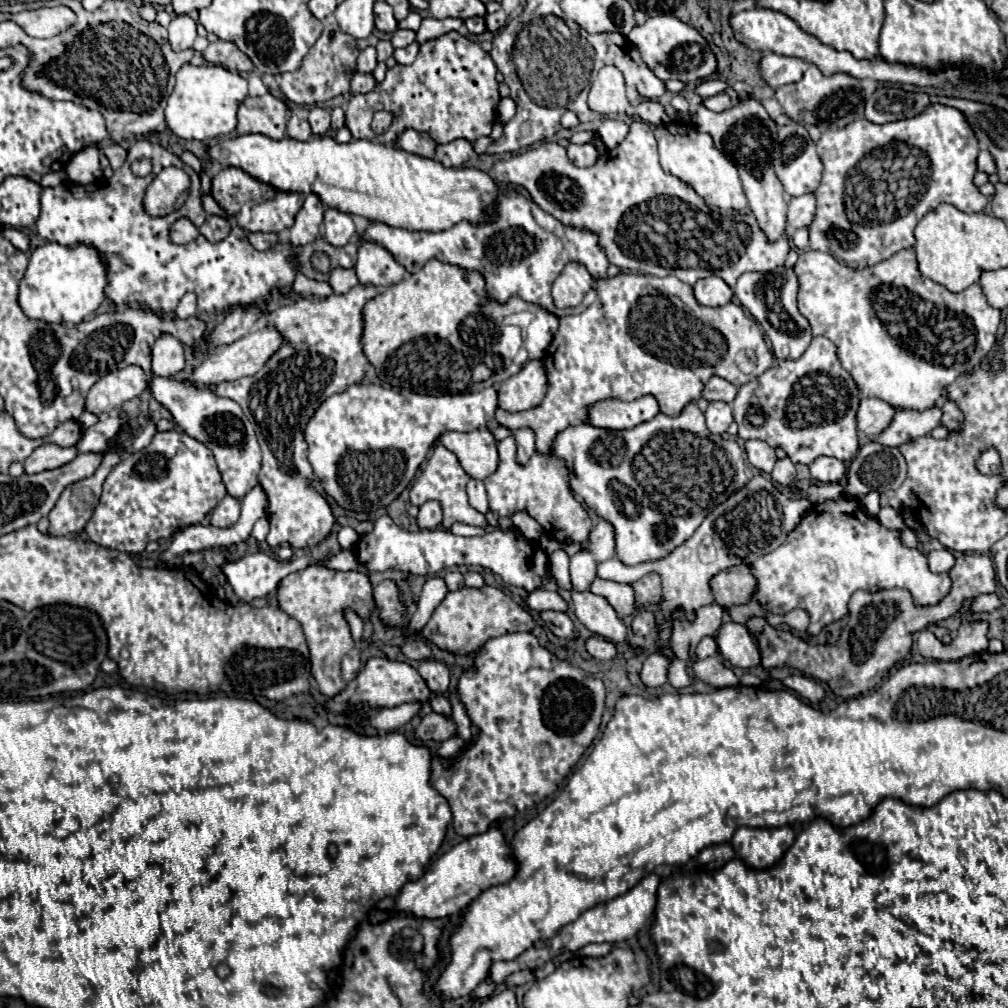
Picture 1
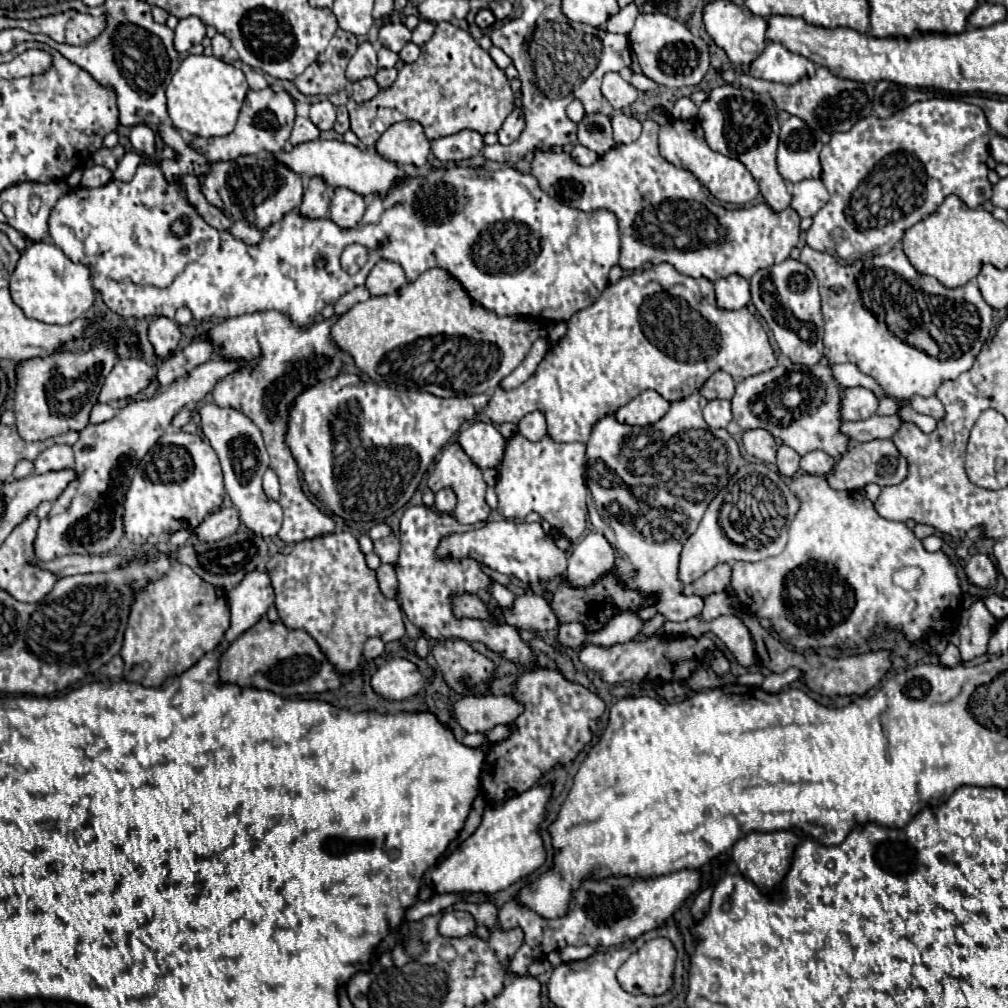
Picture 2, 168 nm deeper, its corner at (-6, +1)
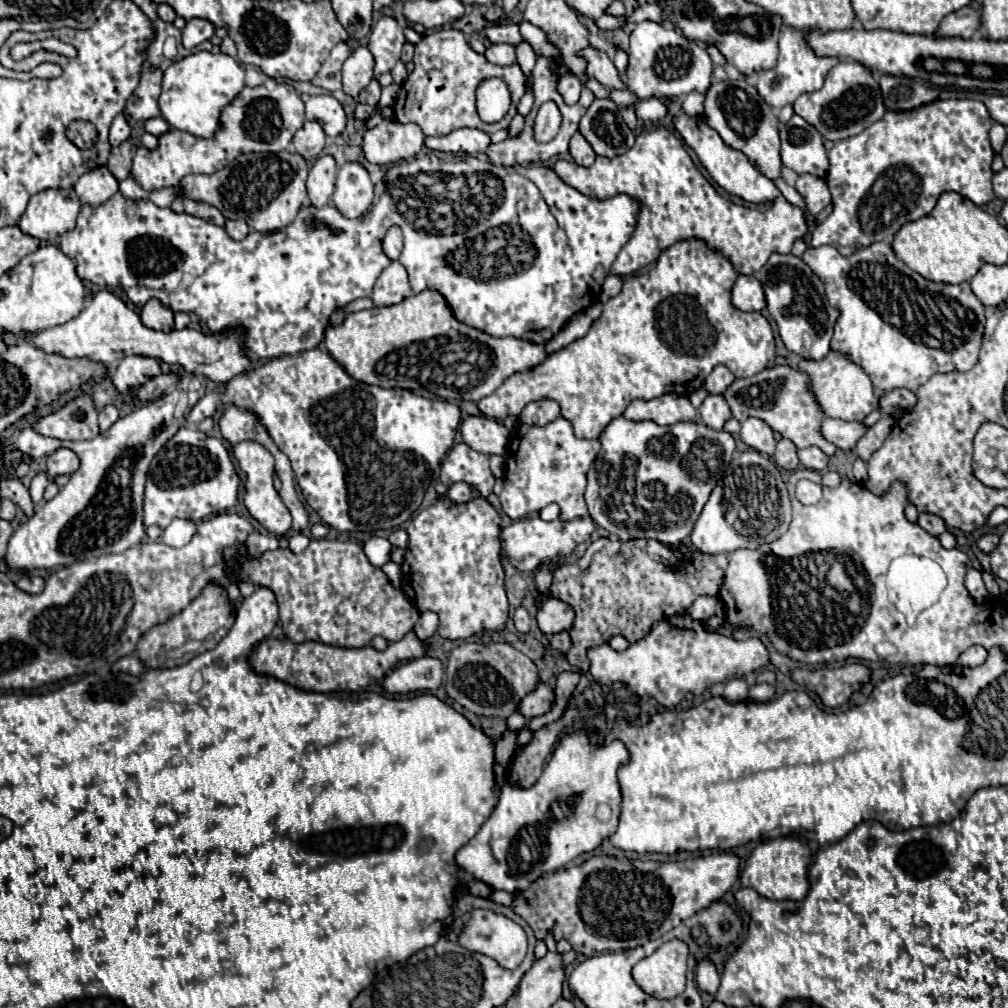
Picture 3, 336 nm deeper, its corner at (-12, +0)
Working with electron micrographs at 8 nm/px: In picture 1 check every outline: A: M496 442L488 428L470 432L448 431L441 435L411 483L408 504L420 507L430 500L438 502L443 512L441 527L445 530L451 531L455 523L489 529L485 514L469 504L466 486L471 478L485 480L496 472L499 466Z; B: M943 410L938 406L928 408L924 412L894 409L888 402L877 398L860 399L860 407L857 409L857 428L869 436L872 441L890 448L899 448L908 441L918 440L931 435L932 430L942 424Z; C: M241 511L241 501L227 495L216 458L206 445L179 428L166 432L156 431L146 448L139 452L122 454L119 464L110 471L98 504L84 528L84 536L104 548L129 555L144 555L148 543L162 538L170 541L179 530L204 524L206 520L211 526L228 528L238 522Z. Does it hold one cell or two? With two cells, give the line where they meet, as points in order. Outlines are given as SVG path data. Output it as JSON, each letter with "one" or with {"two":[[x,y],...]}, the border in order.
{"A":{"two":[[437,443],[442,443],[457,457],[461,468],[470,478]]},"B":{"two":[[898,410],[893,415],[891,422],[872,439]]},"C":{"two":[[226,494],[210,511],[207,520]]}}

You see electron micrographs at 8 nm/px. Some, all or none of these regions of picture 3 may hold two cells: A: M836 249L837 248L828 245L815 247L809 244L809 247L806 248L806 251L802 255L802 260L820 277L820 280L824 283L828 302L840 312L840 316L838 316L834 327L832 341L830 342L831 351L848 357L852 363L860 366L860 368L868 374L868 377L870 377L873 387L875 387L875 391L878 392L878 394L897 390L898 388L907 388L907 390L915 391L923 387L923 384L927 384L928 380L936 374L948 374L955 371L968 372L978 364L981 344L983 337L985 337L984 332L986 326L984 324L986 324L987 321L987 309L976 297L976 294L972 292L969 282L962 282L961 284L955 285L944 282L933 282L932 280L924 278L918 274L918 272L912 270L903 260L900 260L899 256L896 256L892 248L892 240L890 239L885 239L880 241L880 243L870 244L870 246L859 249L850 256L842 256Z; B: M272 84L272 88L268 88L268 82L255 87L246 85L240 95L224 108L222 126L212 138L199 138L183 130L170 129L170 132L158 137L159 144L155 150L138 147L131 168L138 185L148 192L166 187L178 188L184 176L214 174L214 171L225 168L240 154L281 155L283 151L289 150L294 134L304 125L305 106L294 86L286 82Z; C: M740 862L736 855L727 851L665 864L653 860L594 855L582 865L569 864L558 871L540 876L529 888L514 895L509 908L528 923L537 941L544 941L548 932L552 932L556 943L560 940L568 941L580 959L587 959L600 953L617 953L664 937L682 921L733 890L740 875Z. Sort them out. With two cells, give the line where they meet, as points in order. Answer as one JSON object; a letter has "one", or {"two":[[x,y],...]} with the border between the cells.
{"A":"one","B":"one","C":"one"}

